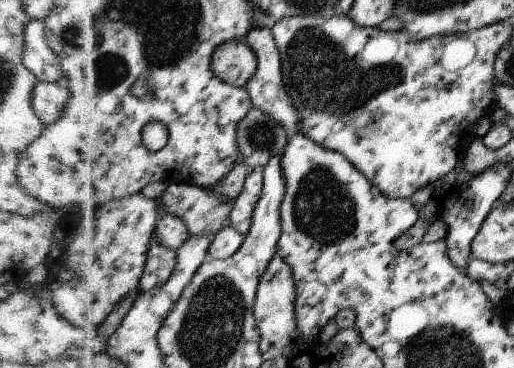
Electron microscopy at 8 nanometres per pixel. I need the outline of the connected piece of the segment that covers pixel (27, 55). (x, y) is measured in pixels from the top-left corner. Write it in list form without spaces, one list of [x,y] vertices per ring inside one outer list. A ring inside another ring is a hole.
[[[32,20],[25,28],[23,65],[37,81],[64,83],[60,59],[57,59],[46,39],[44,20]]]

